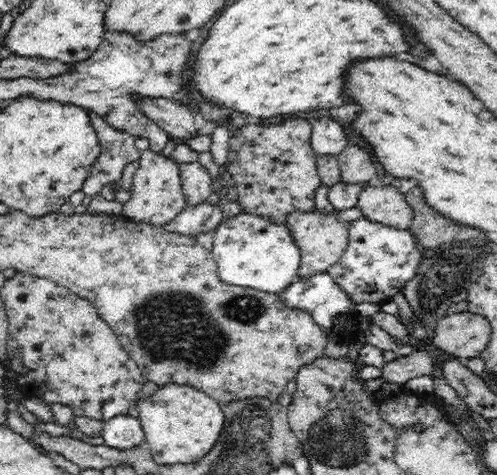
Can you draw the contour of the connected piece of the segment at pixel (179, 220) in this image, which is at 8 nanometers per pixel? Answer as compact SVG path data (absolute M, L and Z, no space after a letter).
M203 202L196 206L186 207L174 220L163 224L168 232L175 232L195 237L201 232L214 231L216 226L224 220L224 213L220 205Z

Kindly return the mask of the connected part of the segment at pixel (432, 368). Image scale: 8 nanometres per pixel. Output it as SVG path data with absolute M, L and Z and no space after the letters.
M417 347L409 356L400 357L394 362L384 364L381 368L382 378L386 382L405 385L410 378L435 377L439 374L438 364L440 364L440 359L437 356L433 356L422 347Z

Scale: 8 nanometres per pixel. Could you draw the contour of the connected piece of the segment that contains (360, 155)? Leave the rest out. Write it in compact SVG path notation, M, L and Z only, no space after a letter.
M348 145L340 154L336 155L340 165L340 182L367 184L376 175L376 168L372 162L372 155L368 148Z

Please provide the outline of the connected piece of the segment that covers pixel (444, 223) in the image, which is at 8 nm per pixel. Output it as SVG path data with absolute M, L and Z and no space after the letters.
M420 188L410 189L405 193L405 197L414 211L414 218L410 223L409 230L422 250L439 247L442 243L462 243L462 241L477 239L480 235L480 229L458 228L448 218L434 212L432 208L428 208L428 203L420 194Z

